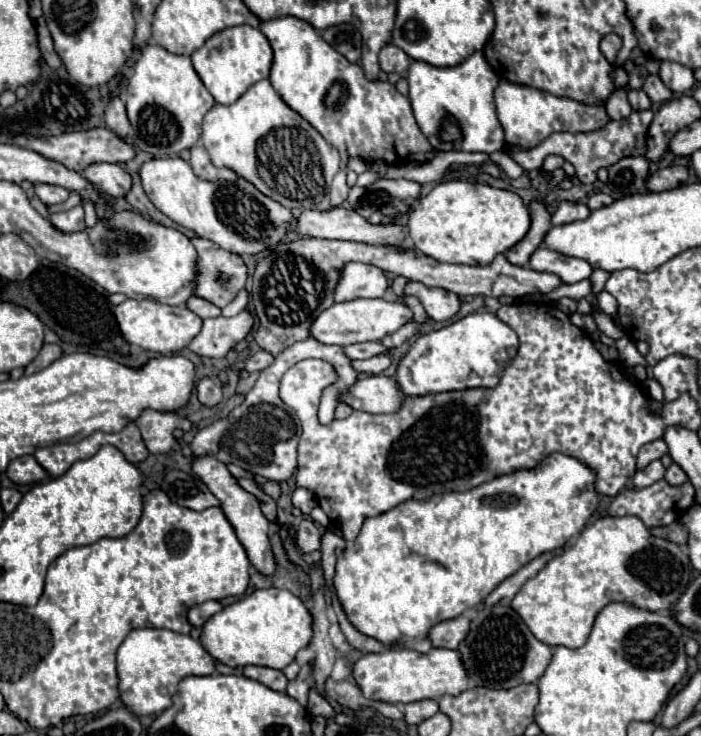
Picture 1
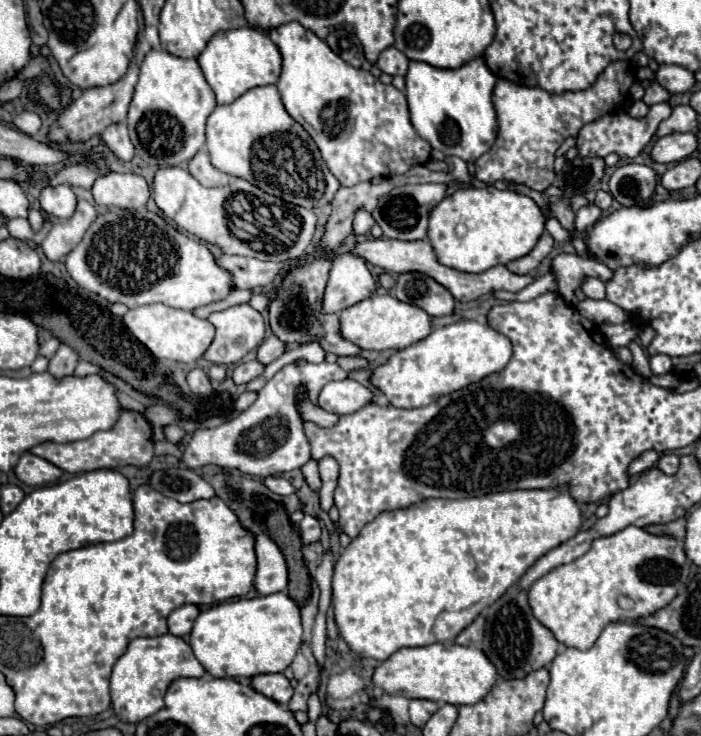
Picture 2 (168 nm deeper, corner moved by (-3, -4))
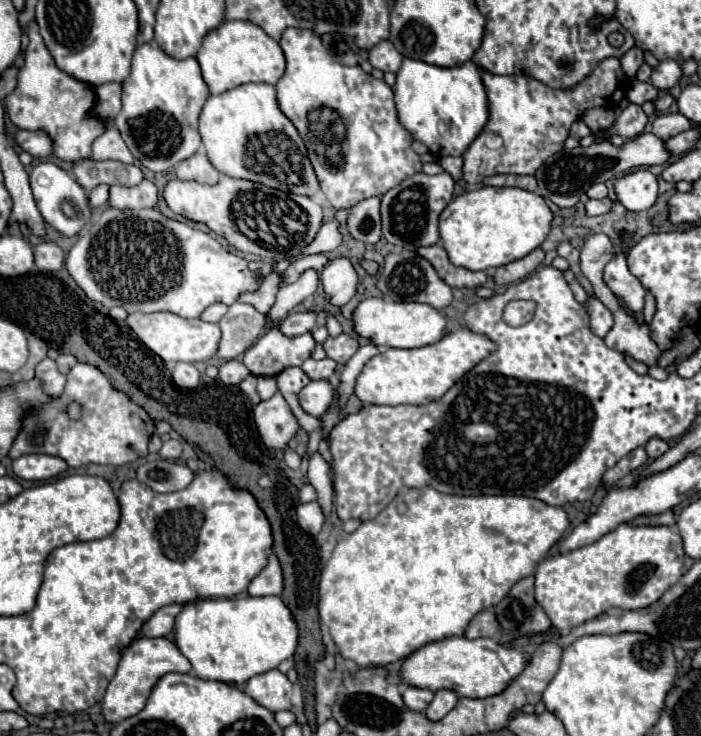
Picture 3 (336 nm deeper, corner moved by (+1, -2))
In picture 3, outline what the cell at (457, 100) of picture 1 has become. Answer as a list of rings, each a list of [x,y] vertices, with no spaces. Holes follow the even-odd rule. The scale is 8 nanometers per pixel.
[[[404,58],[402,68],[396,74],[394,102],[398,112],[398,122],[420,142],[428,146],[434,156],[462,156],[470,142],[480,134],[488,120],[488,98],[482,84],[482,70],[474,62],[464,62],[454,68],[440,68],[420,60]]]

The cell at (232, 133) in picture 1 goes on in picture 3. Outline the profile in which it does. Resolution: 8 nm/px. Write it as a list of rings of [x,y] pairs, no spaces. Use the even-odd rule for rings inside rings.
[[[242,84],[232,90],[226,90],[222,94],[210,96],[202,108],[200,114],[200,136],[202,144],[208,152],[208,160],[212,166],[232,178],[246,178],[258,184],[266,184],[276,190],[304,194],[304,196],[316,196],[320,194],[320,184],[316,180],[314,168],[308,160],[306,146],[294,128],[294,124],[282,114],[278,102],[276,102],[276,90],[270,84]]]

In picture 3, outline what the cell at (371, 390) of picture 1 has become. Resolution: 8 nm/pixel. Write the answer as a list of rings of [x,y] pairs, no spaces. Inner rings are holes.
[[[326,380],[310,382],[298,394],[302,410],[316,418],[320,418],[328,410],[328,404],[332,402],[332,398],[334,398],[334,388]]]

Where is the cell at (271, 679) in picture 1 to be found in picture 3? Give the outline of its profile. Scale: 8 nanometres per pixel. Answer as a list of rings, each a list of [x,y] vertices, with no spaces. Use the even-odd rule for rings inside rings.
[[[268,670],[250,678],[246,684],[246,694],[270,712],[292,708],[292,682],[280,670]]]

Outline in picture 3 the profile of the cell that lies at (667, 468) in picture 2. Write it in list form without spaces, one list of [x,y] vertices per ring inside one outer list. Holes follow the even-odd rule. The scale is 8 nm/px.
[[[650,438],[648,444],[646,444],[646,452],[648,452],[648,456],[652,460],[658,458],[658,456],[662,456],[666,450],[668,450],[668,442],[664,442],[662,438]]]

